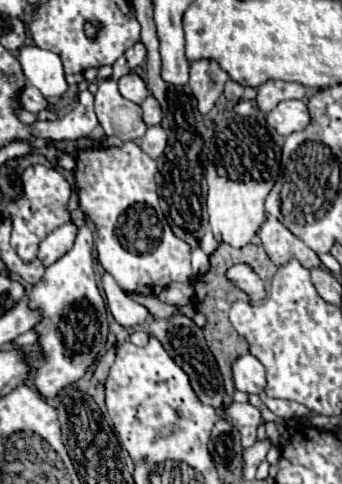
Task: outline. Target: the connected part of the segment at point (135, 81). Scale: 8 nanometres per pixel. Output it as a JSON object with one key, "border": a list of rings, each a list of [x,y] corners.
{"border":[[[129,73],[119,79],[119,91],[123,97],[127,97],[133,103],[143,103],[145,97],[149,95],[143,79],[137,73]]]}

